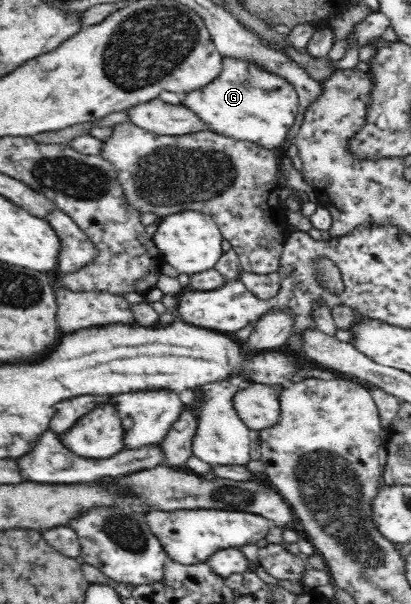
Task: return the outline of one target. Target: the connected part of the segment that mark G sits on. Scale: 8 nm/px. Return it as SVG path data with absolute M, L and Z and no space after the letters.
M223 56L221 72L210 84L203 89L191 93L191 96L181 96L181 103L185 106L193 106L189 110L197 114L197 117L207 125L211 131L231 139L257 143L259 147L277 149L286 139L291 130L297 113L299 112L299 95L289 81L283 77L269 72L266 68L234 56Z

